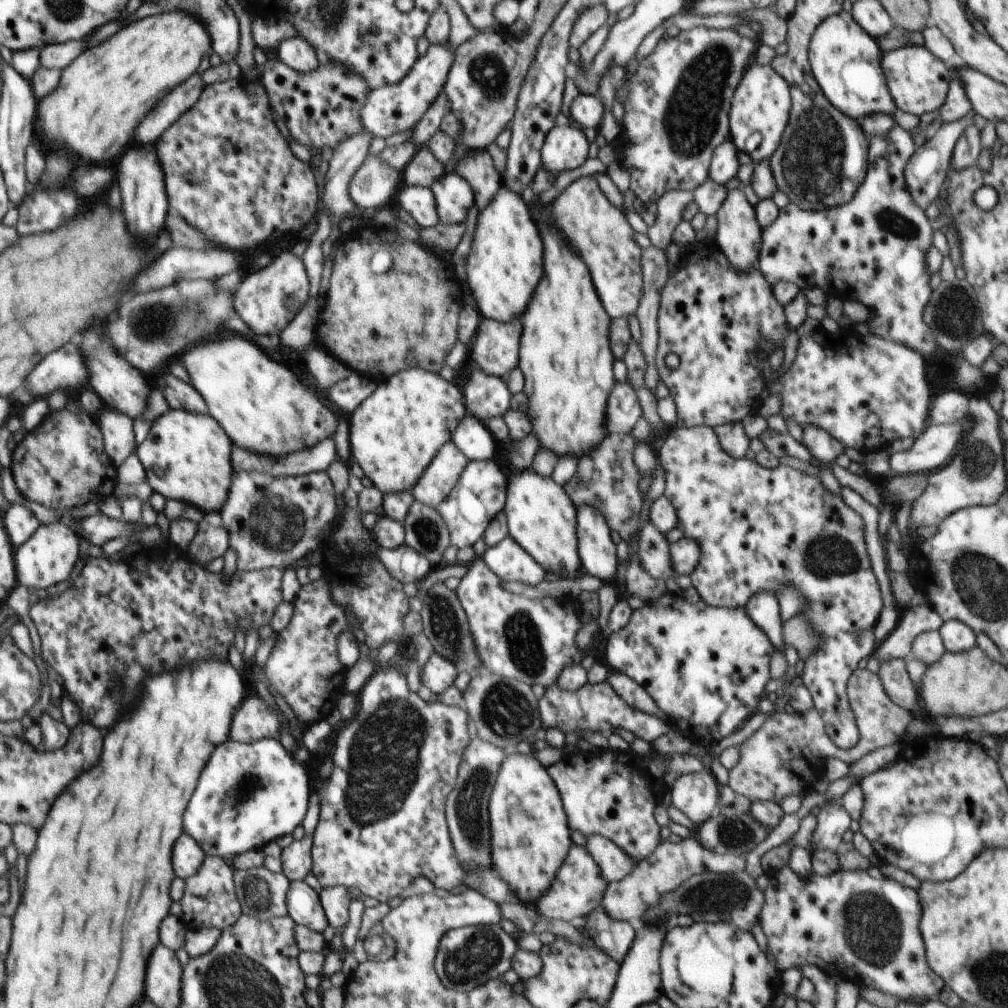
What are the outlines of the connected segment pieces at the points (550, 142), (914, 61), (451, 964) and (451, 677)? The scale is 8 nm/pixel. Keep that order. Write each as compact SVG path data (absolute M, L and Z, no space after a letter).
M554 125L541 148L542 168L554 174L582 166L588 158L591 140L580 126Z
M912 45L886 51L881 65L896 108L920 117L935 112L945 103L952 77L949 64L934 56L926 47Z
M499 924L470 925L450 929L441 938L435 956L435 971L442 984L452 991L469 993L473 988L485 985L489 980L502 978L511 968L516 951L516 940L502 930Z
M434 652L426 663L421 684L439 695L454 684L457 673L453 662Z

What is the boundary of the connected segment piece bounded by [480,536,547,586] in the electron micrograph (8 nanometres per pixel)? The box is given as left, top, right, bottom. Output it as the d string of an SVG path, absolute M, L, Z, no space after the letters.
M510 536L489 547L480 558L502 581L536 586L547 574L542 565Z

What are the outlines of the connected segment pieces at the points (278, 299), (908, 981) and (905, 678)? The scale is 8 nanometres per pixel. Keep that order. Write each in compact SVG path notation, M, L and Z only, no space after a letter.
M282 251L273 262L246 274L235 292L235 312L256 335L280 334L302 310L309 298L310 283L303 260L291 251Z
M789 866L777 871L766 872L766 874L769 878L769 883L768 887L763 890L765 892L765 903L762 907L758 924L766 935L770 952L773 954L776 962L778 962L778 970L785 971L789 968L800 970L804 965L816 965L826 973L835 973L837 976L842 976L849 982L854 982L859 986L876 988L882 992L888 992L892 996L898 996L901 999L911 999L912 1001L938 999L945 982L927 963L925 944L919 929L922 907L917 890L906 887L902 883L887 879L886 877L883 880L873 878L866 869L846 871L840 868L835 873L830 874L830 876L822 876L814 872L807 879L800 878Z
M890 659L880 663L879 677L884 685L886 694L901 707L911 711L918 707L916 698L918 692L908 675L906 661Z

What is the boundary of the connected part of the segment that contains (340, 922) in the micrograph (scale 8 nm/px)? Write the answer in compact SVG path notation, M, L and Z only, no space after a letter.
M338 885L326 887L319 895L328 925L334 928L345 927L349 920L350 891L345 886Z

